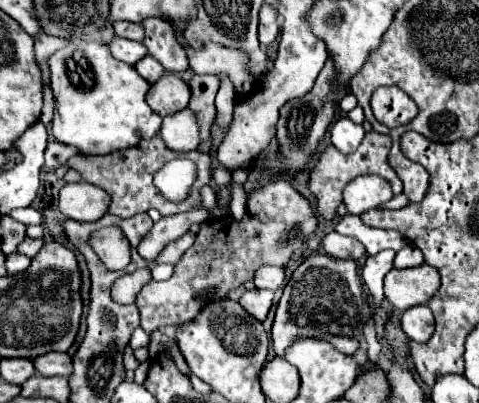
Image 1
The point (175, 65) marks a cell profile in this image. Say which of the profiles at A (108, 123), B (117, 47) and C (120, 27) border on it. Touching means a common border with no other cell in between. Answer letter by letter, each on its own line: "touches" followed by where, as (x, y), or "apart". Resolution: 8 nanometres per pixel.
A: apart
B: touches (145, 47)
C: touches (144, 32)

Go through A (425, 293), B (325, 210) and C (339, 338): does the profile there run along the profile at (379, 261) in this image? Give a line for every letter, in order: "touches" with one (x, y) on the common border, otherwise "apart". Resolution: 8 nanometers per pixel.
A: touches (382, 284)
B: apart
C: touches (362, 281)

